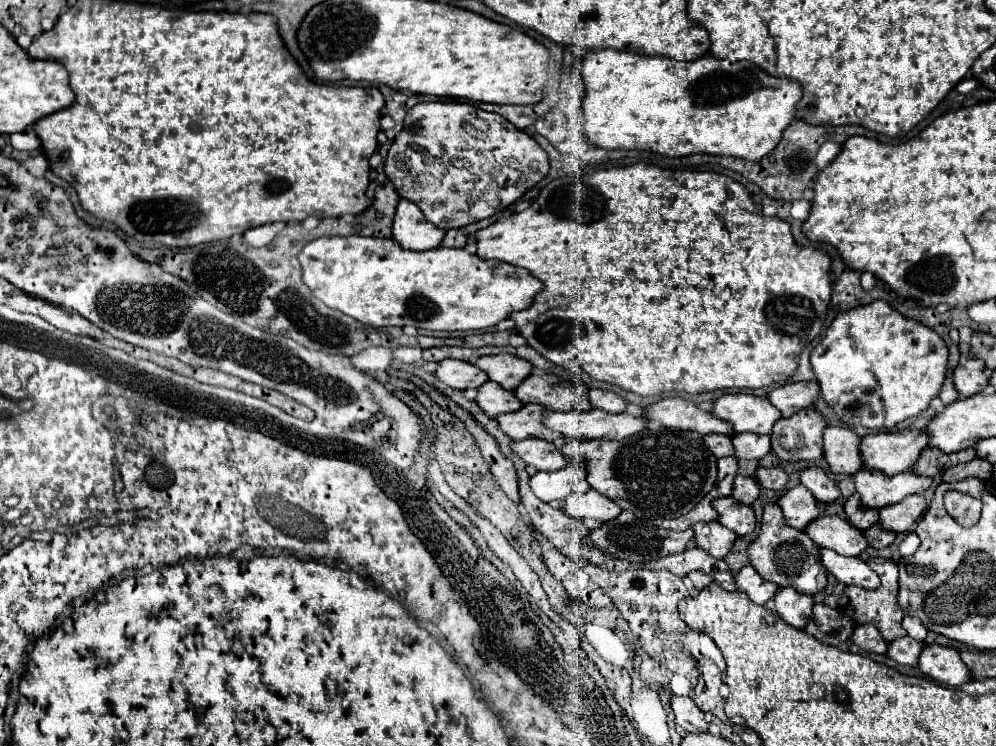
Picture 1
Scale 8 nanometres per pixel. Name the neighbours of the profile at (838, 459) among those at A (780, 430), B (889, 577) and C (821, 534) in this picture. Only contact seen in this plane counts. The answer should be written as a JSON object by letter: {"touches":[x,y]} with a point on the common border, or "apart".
{"A":{"touches":[822,441]},"B":"apart","C":"apart"}

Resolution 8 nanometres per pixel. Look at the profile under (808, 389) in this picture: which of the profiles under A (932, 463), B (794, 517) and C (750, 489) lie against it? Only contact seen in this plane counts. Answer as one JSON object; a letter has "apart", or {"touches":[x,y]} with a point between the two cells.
{"A":"apart","B":"apart","C":"apart"}

